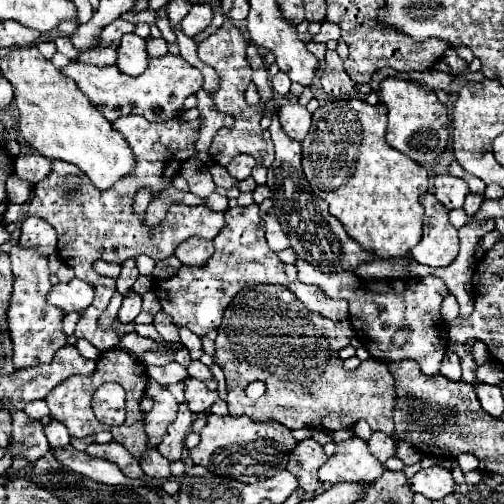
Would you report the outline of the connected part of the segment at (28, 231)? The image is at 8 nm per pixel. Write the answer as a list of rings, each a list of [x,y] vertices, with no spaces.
[[[28,217],[22,223],[20,245],[38,247],[40,253],[52,255],[52,253],[56,253],[58,237],[56,237],[56,231],[52,229],[52,225],[48,225],[44,219],[40,219],[40,217]]]

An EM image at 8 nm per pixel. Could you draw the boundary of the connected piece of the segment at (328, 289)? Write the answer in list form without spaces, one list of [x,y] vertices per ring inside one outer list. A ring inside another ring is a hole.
[[[302,259],[296,261],[296,267],[298,267],[298,281],[316,283],[316,285],[320,285],[320,289],[322,289],[328,297],[340,297],[340,299],[346,299],[346,301],[350,303],[350,325],[352,325],[356,337],[360,339],[360,343],[364,345],[364,349],[366,349],[374,359],[380,359],[380,361],[414,359],[426,375],[436,375],[436,373],[438,373],[440,363],[442,363],[442,357],[444,357],[444,353],[446,353],[446,349],[448,349],[448,335],[446,335],[444,319],[442,319],[442,315],[440,315],[440,308],[444,296],[448,295],[449,291],[442,279],[428,275],[426,277],[416,277],[416,280],[413,281],[408,281],[408,279],[380,279],[380,281],[368,281],[368,279],[356,277],[356,275],[350,273],[350,271],[322,273],[320,269],[316,269],[314,265],[310,265],[310,263],[302,261]],[[418,283],[424,283],[424,289],[420,289]],[[400,327],[410,327],[410,329],[416,333],[416,337],[410,337],[404,347],[394,347],[394,345],[392,345],[392,337],[394,337],[394,331],[400,329]]]

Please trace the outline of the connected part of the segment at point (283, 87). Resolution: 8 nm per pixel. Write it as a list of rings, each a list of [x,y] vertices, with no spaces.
[[[278,71],[278,73],[272,77],[272,87],[274,87],[274,91],[280,93],[280,95],[288,95],[288,93],[290,93],[290,85],[292,85],[292,81],[290,81],[288,73],[284,73],[284,71]]]

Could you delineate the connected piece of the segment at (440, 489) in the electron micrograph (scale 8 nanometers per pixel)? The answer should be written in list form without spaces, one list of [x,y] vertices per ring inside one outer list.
[[[438,465],[420,469],[412,479],[408,479],[408,485],[414,493],[422,493],[428,499],[444,499],[446,495],[456,493],[452,471]]]

